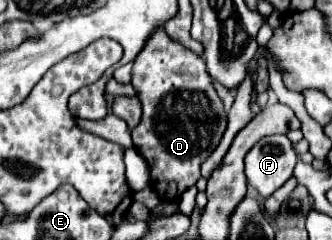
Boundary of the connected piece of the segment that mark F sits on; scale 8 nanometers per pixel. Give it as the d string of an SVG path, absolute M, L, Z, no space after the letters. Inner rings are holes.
M286 135L262 137L244 159L248 183L266 199L292 177L296 161L298 155Z

